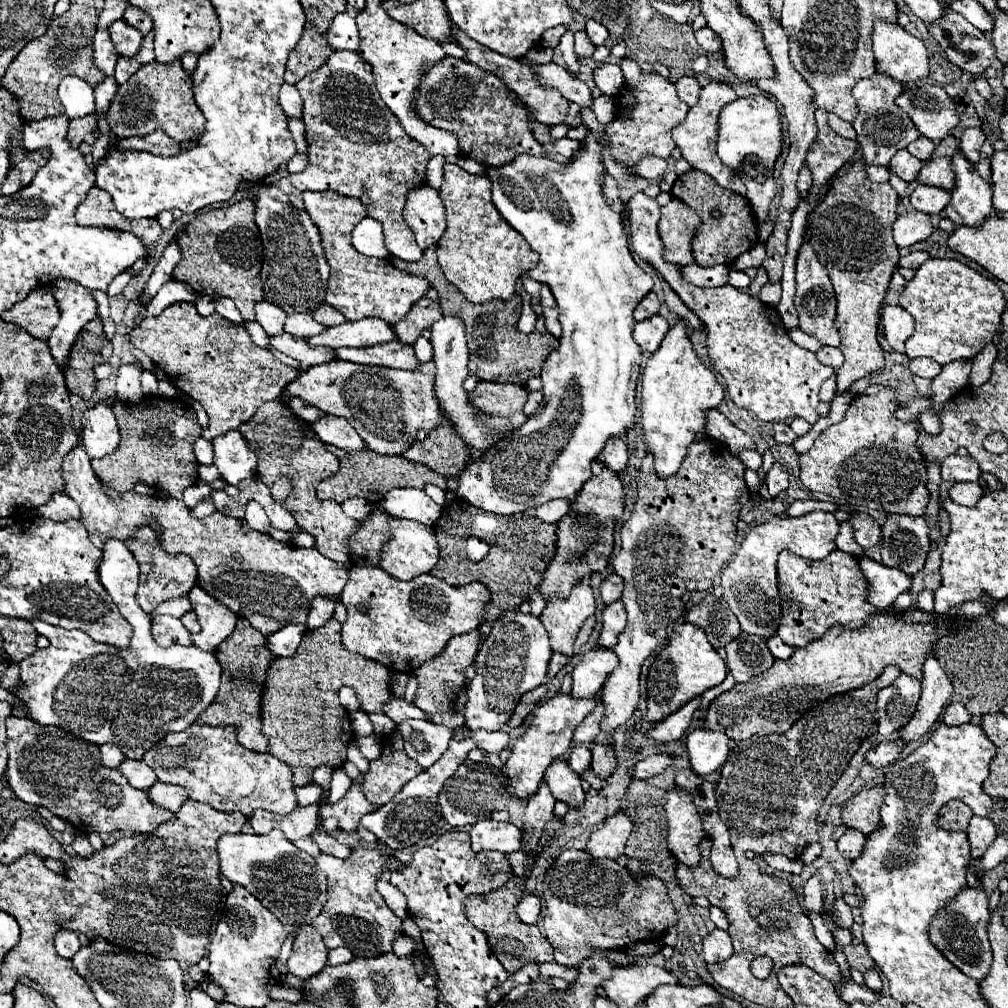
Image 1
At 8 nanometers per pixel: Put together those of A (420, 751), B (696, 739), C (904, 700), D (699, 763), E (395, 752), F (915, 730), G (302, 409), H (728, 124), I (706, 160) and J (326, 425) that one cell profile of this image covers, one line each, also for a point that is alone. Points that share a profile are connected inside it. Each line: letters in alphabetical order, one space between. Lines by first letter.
A
B D
C
E
F
G
H
I
J

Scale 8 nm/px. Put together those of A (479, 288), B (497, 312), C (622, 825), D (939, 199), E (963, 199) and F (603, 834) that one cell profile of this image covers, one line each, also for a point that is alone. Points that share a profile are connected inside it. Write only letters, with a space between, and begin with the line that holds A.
A
B
C F
D
E

